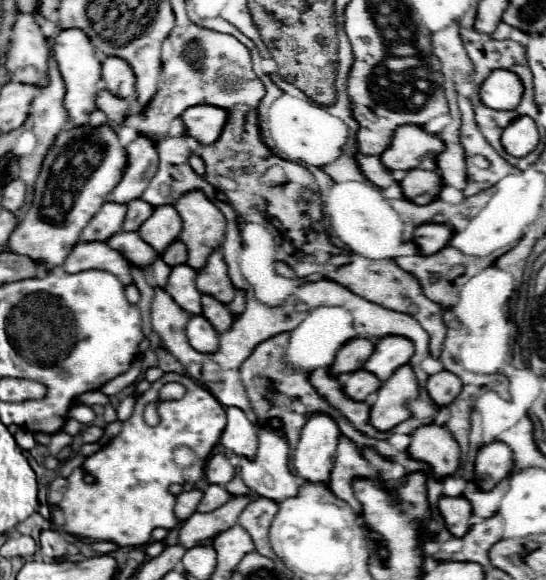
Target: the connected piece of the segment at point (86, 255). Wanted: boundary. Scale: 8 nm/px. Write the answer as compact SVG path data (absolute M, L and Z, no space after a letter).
M104 242L76 244L72 254L64 262L64 270L70 274L94 270L94 268L106 270L106 272L118 276L124 286L132 284L128 260L120 252L114 252L112 248L108 248L108 244L104 244Z

